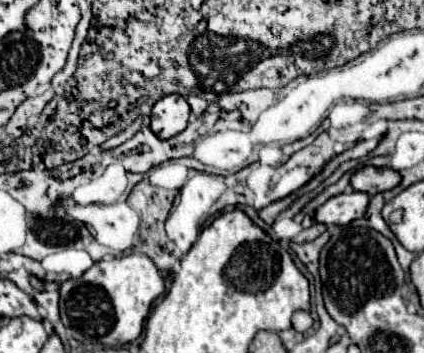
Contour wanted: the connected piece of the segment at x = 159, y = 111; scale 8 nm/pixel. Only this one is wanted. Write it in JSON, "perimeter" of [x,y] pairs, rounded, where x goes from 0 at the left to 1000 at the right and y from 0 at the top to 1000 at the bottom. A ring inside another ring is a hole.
{"perimeter":[[[422,266],[389,272],[361,300],[356,368],[380,397],[408,391],[427,368],[436,368],[446,323],[450,323],[450,306],[432,272],[422,272]]]}

